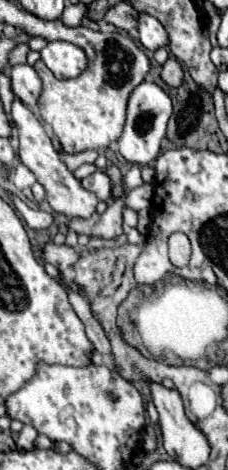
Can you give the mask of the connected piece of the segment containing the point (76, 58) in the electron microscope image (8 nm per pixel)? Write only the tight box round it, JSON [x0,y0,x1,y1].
[41,42,89,78]

